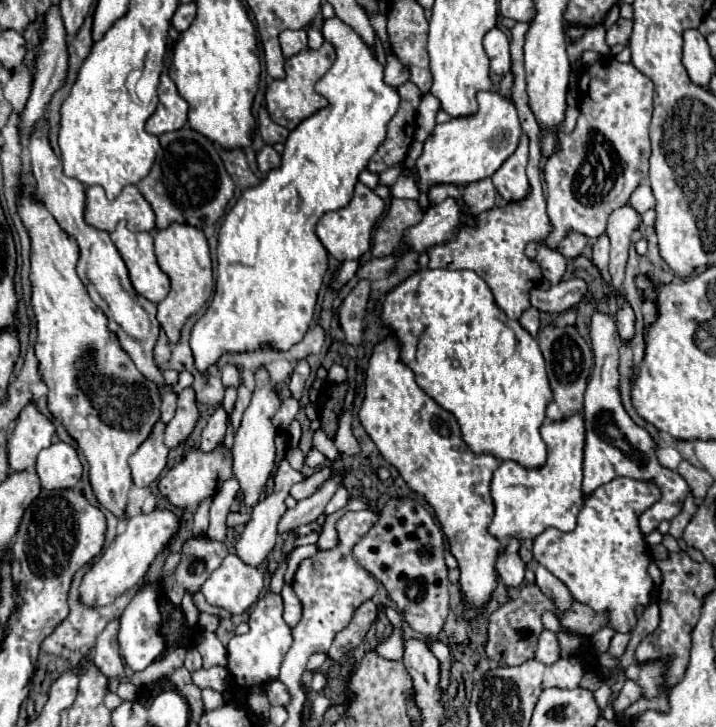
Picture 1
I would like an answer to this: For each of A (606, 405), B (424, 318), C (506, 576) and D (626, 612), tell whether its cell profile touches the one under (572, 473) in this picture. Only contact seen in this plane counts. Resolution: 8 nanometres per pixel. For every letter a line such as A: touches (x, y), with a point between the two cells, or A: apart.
A: touches (582, 456)
B: touches (545, 448)
C: touches (512, 538)
D: touches (562, 530)

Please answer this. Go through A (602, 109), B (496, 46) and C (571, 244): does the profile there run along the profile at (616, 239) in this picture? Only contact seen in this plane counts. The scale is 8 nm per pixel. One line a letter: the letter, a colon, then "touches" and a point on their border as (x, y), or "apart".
A: touches (611, 213)
B: apart
C: apart

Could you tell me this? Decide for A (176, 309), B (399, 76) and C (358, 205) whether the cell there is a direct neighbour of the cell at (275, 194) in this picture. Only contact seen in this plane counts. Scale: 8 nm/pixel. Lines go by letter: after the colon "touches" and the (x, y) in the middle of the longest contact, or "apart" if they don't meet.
A: touches (213, 290)
B: touches (385, 82)
C: touches (331, 211)

